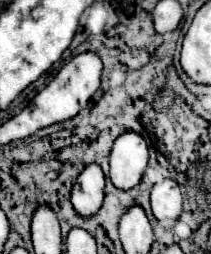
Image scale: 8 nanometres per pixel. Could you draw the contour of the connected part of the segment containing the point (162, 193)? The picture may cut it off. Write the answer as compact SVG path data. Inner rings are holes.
M166 178L154 184L150 192L150 200L152 200L154 216L164 224L174 222L182 212L182 192L176 180Z

